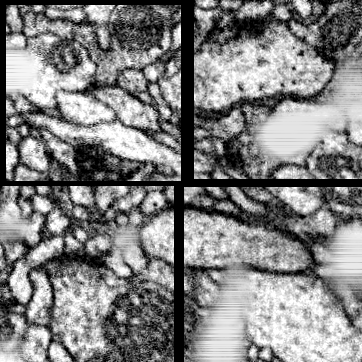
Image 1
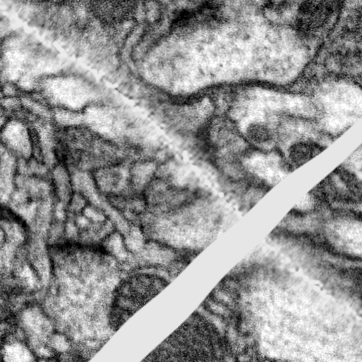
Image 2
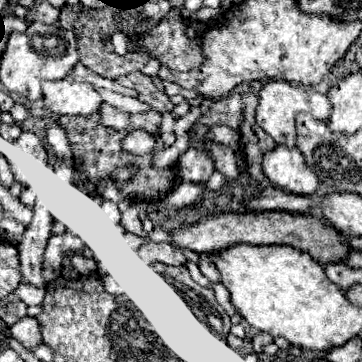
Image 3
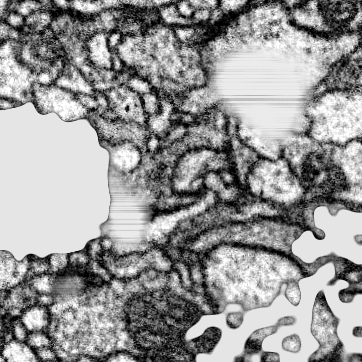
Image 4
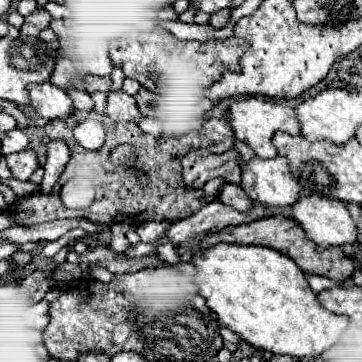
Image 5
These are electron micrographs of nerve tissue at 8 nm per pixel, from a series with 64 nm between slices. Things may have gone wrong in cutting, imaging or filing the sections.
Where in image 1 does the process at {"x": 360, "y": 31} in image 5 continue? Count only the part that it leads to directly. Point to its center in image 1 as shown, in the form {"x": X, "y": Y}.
{"x": 245, "y": 62}

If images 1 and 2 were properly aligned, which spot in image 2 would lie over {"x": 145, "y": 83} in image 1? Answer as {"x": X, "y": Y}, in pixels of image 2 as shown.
{"x": 119, "y": 58}

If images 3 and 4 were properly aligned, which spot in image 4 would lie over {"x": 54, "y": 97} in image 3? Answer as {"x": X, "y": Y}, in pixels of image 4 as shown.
{"x": 50, "y": 102}

